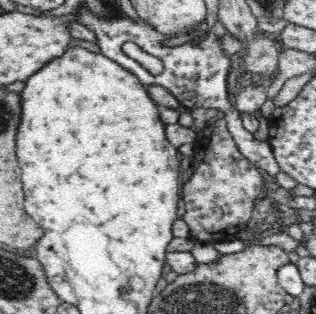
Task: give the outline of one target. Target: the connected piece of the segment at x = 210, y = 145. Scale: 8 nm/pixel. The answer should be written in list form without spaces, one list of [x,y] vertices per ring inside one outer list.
[[[214,119],[197,136],[194,143],[193,174],[189,181],[183,184],[183,200],[185,214],[183,220],[187,223],[190,236],[199,242],[221,242],[223,239],[235,237],[243,229],[241,226],[251,220],[253,202],[265,196],[264,175],[262,171],[237,148],[231,133],[227,130],[226,120]]]

